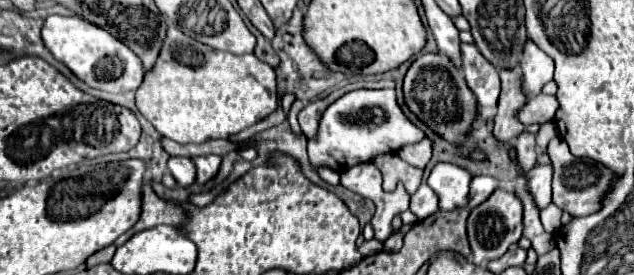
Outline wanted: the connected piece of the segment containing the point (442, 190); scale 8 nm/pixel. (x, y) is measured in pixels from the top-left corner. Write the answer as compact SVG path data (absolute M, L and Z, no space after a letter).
M439 162L431 174L427 184L435 188L435 194L439 196L439 210L455 210L463 208L467 204L467 194L469 194L469 180L471 174L449 162Z

